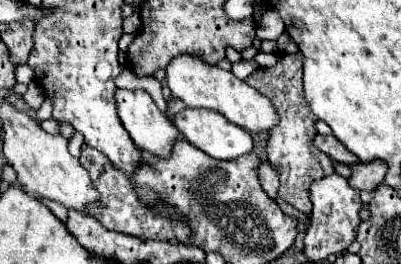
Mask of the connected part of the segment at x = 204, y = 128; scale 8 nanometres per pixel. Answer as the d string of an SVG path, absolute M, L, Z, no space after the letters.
M186 108L174 116L174 124L190 144L194 144L196 148L200 148L202 152L206 152L216 160L234 160L252 152L252 136L240 126L230 124L222 114L214 110Z

